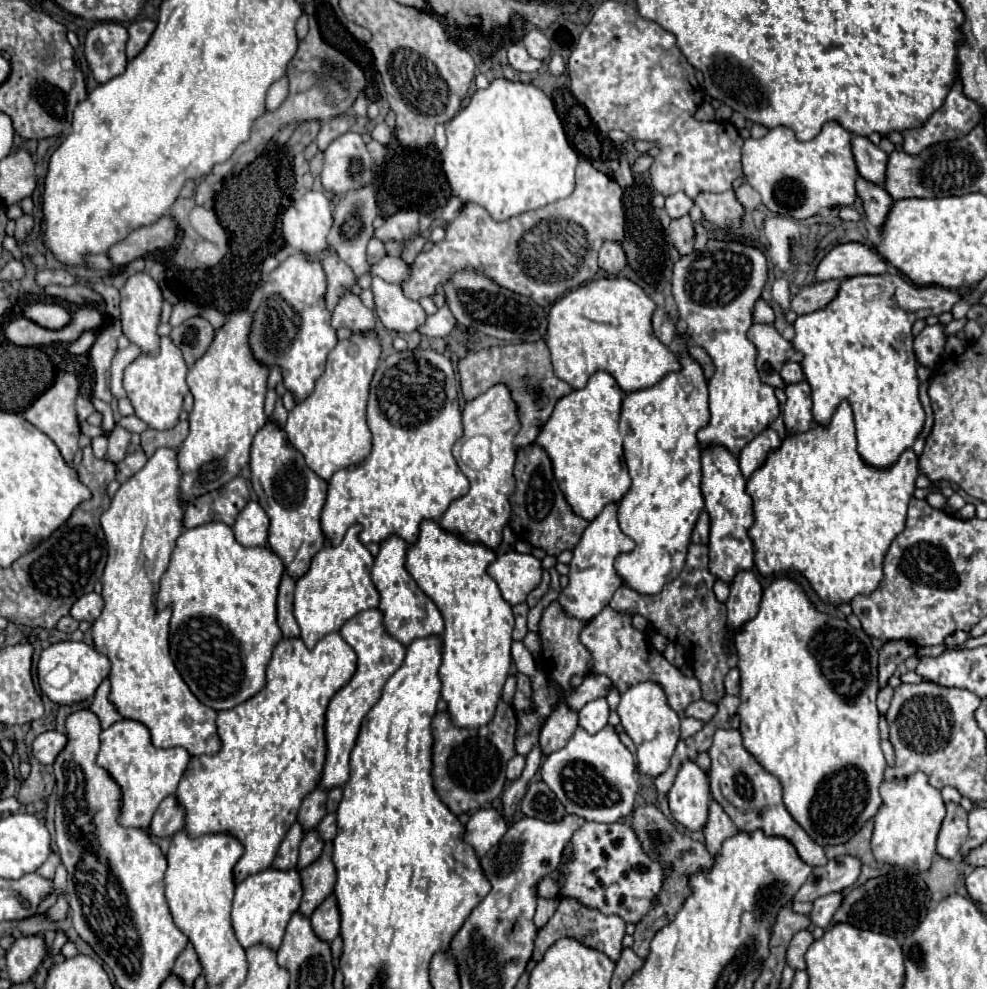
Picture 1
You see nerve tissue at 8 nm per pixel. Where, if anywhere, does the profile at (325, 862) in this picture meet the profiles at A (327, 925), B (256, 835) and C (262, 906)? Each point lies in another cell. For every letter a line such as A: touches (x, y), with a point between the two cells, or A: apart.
A: touches (319, 905)
B: apart
C: touches (301, 888)

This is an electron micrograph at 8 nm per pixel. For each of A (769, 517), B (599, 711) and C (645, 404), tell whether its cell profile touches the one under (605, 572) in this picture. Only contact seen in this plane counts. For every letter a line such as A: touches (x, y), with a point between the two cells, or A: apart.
A: apart
B: apart
C: touches (623, 551)

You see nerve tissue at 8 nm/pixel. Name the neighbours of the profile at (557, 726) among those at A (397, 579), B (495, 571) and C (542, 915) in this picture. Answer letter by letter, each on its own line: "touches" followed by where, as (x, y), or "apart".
A: apart
B: apart
C: apart

